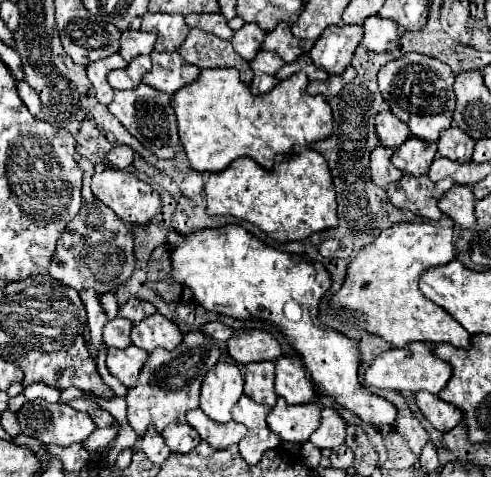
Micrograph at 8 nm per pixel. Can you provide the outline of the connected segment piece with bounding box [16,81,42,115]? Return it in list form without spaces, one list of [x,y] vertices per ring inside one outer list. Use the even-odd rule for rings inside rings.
[[[18,81],[18,91],[20,91],[20,97],[22,97],[22,101],[24,101],[24,105],[28,107],[28,111],[32,113],[32,115],[38,115],[40,111],[42,111],[42,103],[40,103],[40,97],[38,97],[38,93],[26,83],[26,81]]]

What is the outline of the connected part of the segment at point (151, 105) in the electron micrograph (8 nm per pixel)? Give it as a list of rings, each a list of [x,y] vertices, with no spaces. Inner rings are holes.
[[[140,85],[132,91],[116,91],[108,109],[128,129],[128,133],[132,133],[158,159],[174,159],[174,155],[182,149],[176,127],[176,113],[172,109],[172,95],[156,91],[148,85]]]

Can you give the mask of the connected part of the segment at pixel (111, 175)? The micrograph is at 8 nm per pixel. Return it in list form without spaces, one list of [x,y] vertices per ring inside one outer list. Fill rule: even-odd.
[[[104,169],[102,173],[96,173],[92,177],[92,193],[96,199],[100,199],[106,207],[110,207],[124,223],[128,225],[148,225],[154,215],[162,209],[160,195],[152,189],[152,185],[140,181],[134,173],[118,171],[118,169]]]

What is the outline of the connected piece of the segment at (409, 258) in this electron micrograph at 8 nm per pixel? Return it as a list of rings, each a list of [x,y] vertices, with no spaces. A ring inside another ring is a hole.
[[[394,223],[350,263],[346,281],[332,297],[332,305],[346,311],[340,317],[344,323],[364,323],[368,333],[380,335],[394,347],[424,341],[450,343],[454,347],[470,349],[472,335],[448,311],[426,299],[418,287],[424,271],[446,265],[454,261],[456,255],[458,251],[452,243],[452,227],[436,227],[430,223]]]

